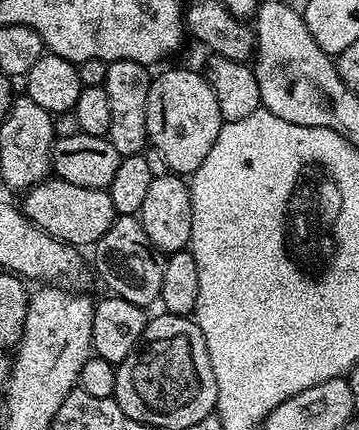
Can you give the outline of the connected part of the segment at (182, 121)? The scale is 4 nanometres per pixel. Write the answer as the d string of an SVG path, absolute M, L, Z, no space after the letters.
M163 70L152 77L147 105L147 141L154 150L165 156L170 173L190 176L197 168L201 168L201 160L209 156L209 148L213 148L217 132L221 132L223 124L217 96L213 96L213 88L209 88L206 77L200 71L198 74L195 70Z

